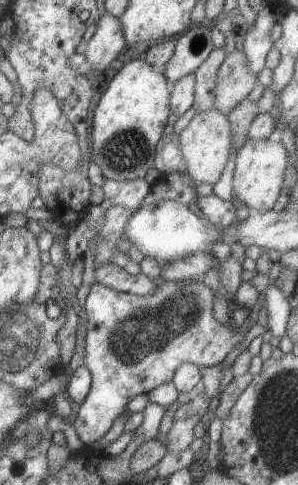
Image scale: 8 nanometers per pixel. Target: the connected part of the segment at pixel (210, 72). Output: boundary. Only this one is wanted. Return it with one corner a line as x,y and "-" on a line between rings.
215,48
211,55
199,66
194,73
195,82
195,101
194,108
196,112
203,112
214,109
213,100
215,100
215,84
217,84
217,72
221,68
221,64
225,61
225,48

